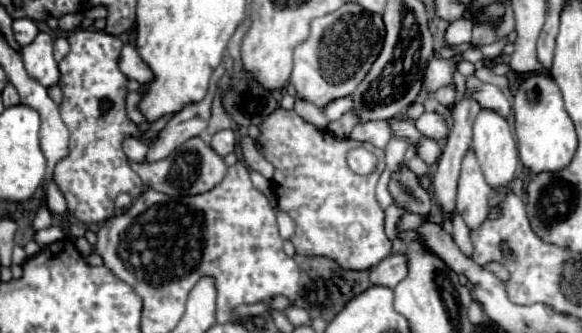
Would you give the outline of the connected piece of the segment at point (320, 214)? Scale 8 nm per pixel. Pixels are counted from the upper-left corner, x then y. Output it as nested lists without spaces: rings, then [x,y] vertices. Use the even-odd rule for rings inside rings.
[[[284,108],[272,112],[260,124],[256,144],[260,154],[276,168],[272,182],[282,194],[278,194],[278,208],[296,224],[292,238],[296,254],[324,256],[346,270],[370,270],[392,254],[392,240],[384,232],[386,214],[376,200],[376,182],[384,172],[384,150],[374,148],[378,156],[376,172],[358,176],[346,166],[346,152],[356,146],[354,140],[338,140],[308,124],[294,110]],[[280,178],[282,184],[288,182],[288,188],[280,188]]]

